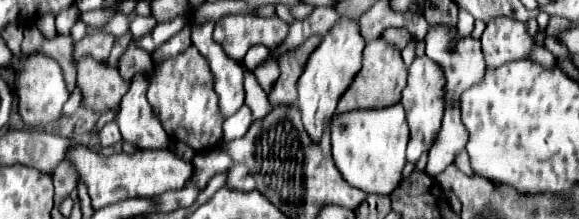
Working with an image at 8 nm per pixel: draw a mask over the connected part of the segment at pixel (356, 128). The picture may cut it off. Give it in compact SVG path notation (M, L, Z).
M401 104L379 110L351 110L331 122L331 154L341 176L367 194L391 194L403 178L405 148L409 142L407 120Z

